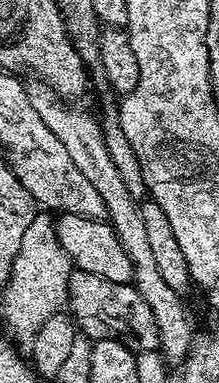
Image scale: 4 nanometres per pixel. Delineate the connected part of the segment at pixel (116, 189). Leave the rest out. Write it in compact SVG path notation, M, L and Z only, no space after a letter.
M34 82L28 88L32 106L36 106L36 114L52 133L56 134L64 144L72 162L76 164L80 173L84 174L92 182L93 189L104 198L104 206L107 207L105 219L114 228L116 238L120 238L120 246L124 246L124 254L132 258L132 270L134 271L133 285L140 298L152 306L152 315L156 318L156 330L160 330L160 342L158 347L170 366L177 366L190 355L190 345L196 339L196 331L190 325L190 316L182 305L183 297L168 282L164 282L164 274L160 274L158 265L159 249L152 246L151 240L144 227L144 218L140 218L138 201L124 186L124 178L120 178L120 170L116 170L116 162L112 162L112 154L108 154L106 139L102 133L102 125L94 120L86 112L81 112L78 106L59 98L53 90L44 83Z

